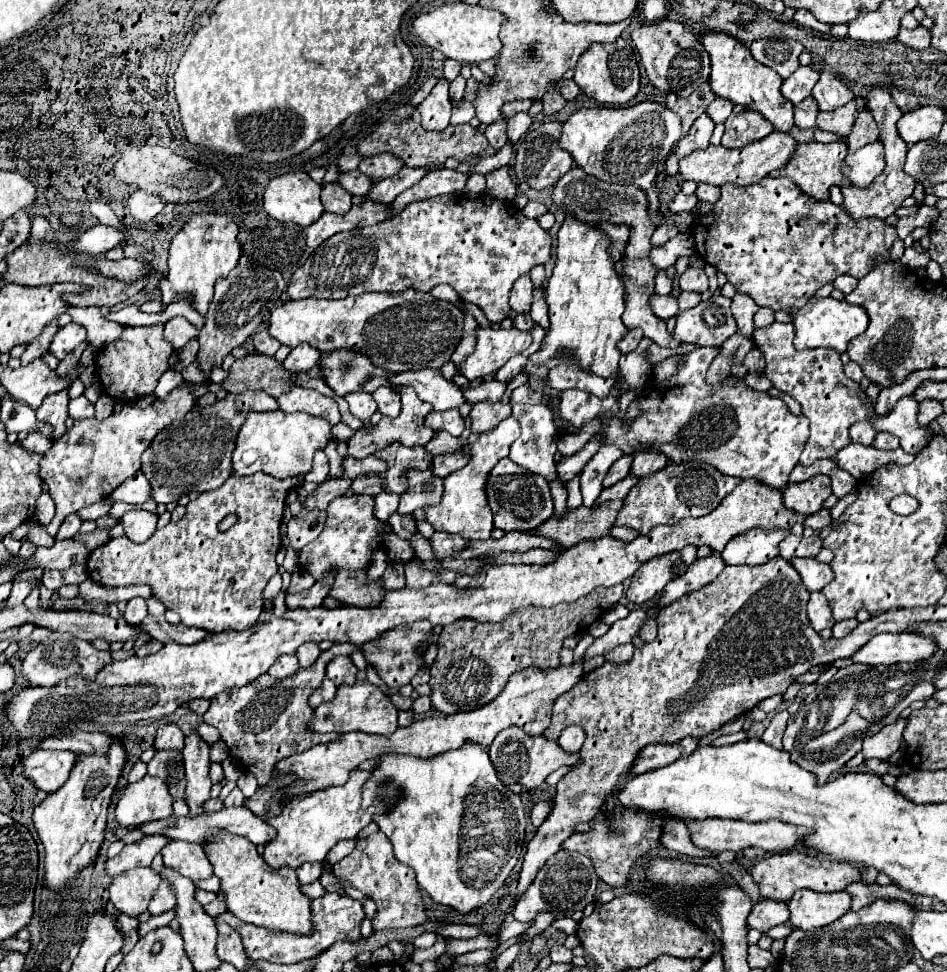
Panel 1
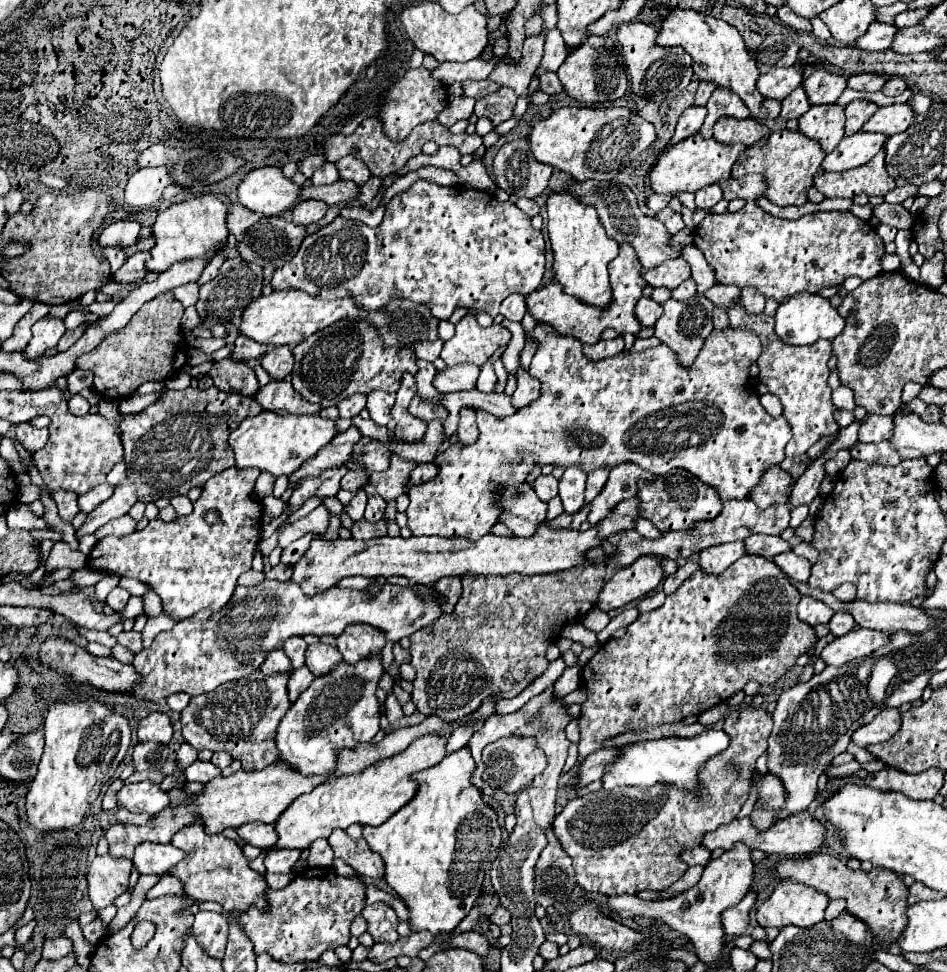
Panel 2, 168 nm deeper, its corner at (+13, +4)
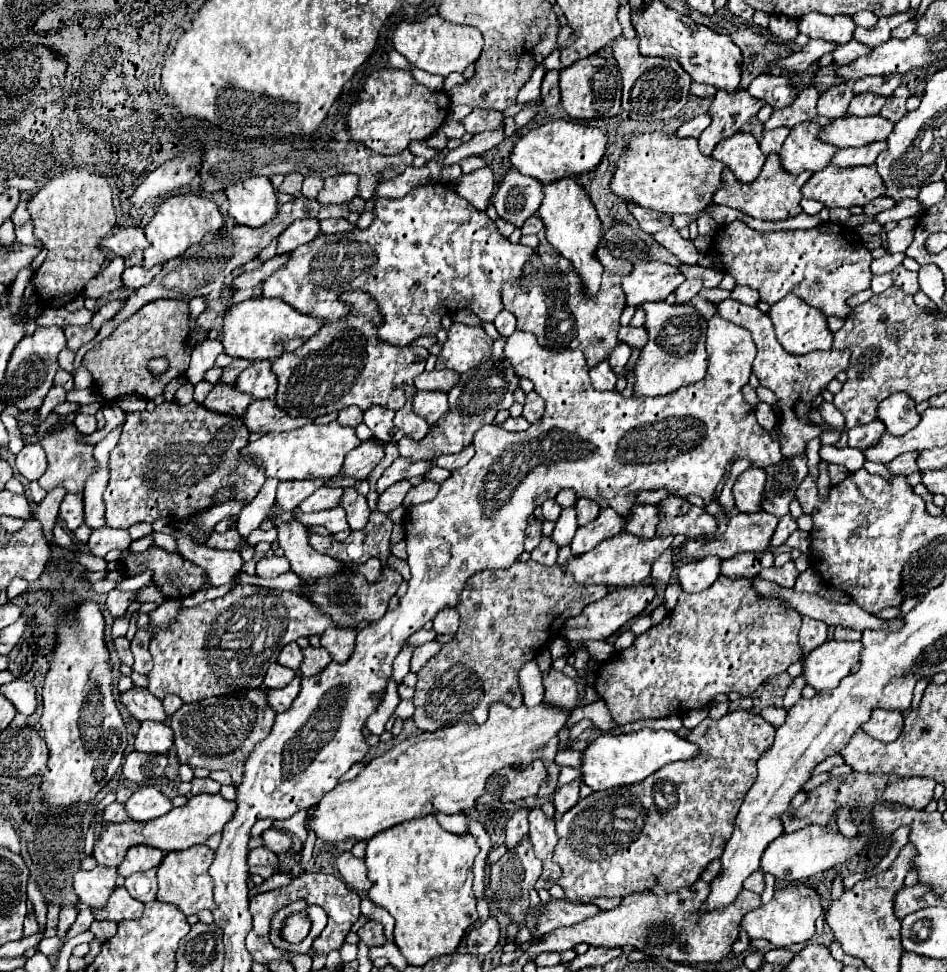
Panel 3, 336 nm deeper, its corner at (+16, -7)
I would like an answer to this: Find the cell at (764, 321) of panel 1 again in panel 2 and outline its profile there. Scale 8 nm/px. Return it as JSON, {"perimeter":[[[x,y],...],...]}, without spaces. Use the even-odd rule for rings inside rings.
{"perimeter":[[[751,286],[741,288],[741,304],[747,308],[747,312],[755,314],[755,312],[763,312],[765,308],[765,296]]]}

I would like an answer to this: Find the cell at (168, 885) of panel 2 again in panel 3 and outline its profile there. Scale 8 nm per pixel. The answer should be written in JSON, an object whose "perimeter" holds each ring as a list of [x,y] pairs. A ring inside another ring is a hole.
{"perimeter":[[[118,887],[112,897],[108,899],[108,905],[104,909],[92,911],[98,921],[110,919],[110,921],[124,921],[124,919],[140,919],[144,911],[144,903],[130,897],[126,887]]]}

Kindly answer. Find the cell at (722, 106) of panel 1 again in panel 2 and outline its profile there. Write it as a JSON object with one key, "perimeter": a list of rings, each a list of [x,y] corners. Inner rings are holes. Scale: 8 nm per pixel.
{"perimeter":[[[699,82],[699,88],[697,88],[697,94],[695,94],[695,104],[697,106],[705,106],[705,102],[709,100],[711,92],[717,88],[717,84],[713,82]]]}

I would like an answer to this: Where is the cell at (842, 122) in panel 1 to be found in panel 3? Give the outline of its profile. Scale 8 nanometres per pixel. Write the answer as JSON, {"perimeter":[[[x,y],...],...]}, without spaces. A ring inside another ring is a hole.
{"perimeter":[[[814,121],[800,123],[790,129],[790,135],[780,149],[780,159],[786,171],[818,173],[830,163],[838,147],[824,143],[820,139],[820,131],[822,131],[822,125]]]}

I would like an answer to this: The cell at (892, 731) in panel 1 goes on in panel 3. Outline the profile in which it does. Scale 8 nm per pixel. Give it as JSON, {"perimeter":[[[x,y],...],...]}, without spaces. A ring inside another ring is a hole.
{"perimeter":[[[874,709],[872,719],[862,725],[862,731],[880,743],[892,743],[904,727],[904,717],[898,711]]]}

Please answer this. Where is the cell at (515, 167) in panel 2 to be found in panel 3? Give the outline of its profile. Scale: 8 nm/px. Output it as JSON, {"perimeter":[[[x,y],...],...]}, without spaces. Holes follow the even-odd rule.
{"perimeter":[[[510,169],[492,195],[492,203],[500,217],[512,221],[516,227],[522,227],[522,223],[538,211],[542,197],[544,191],[540,181]]]}

